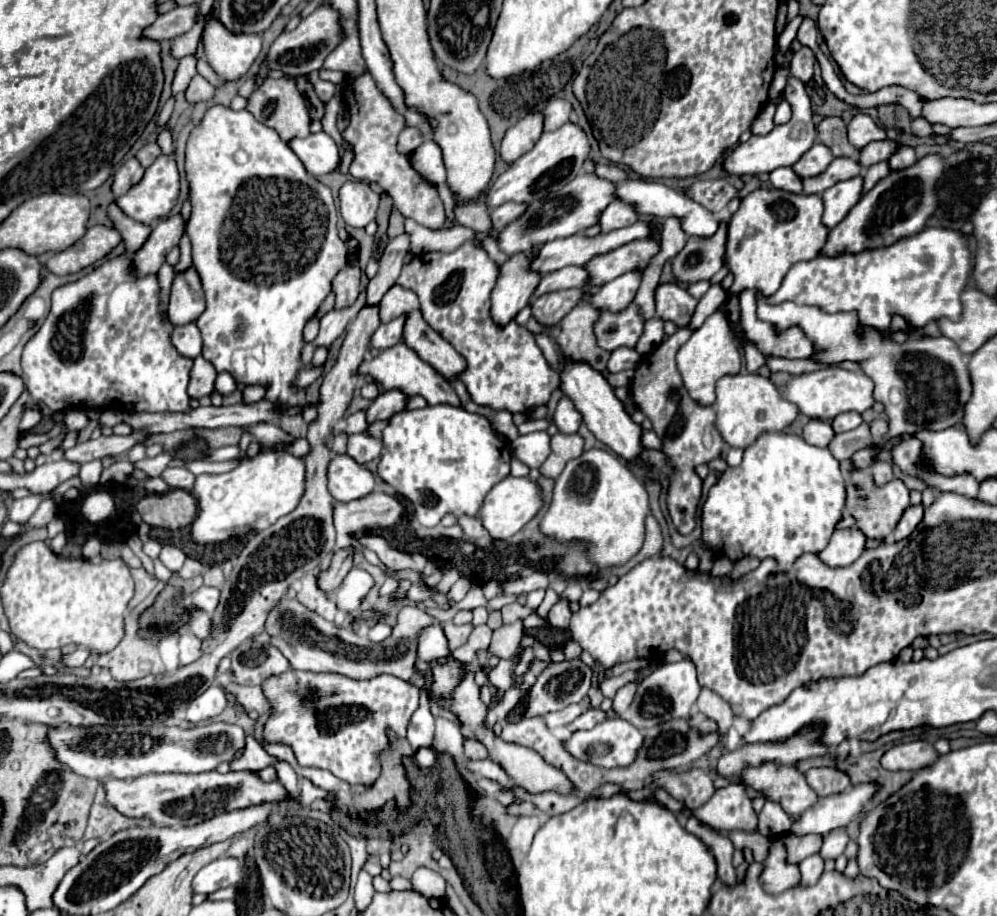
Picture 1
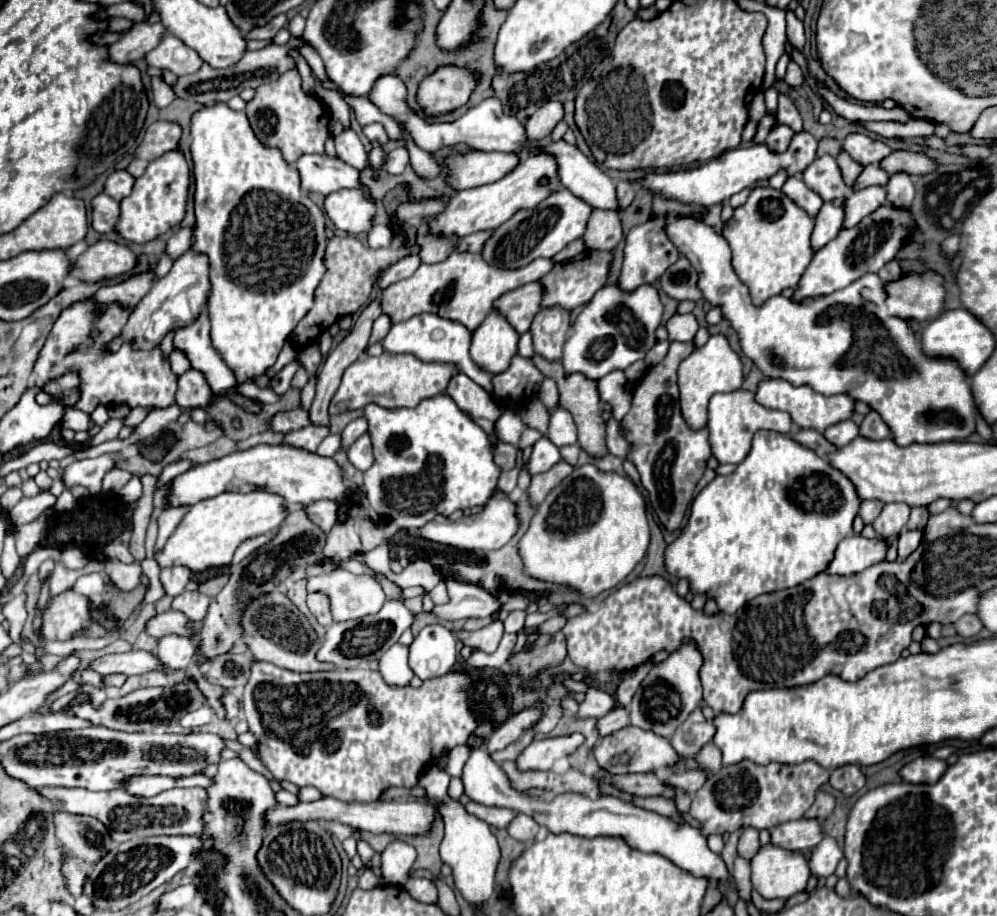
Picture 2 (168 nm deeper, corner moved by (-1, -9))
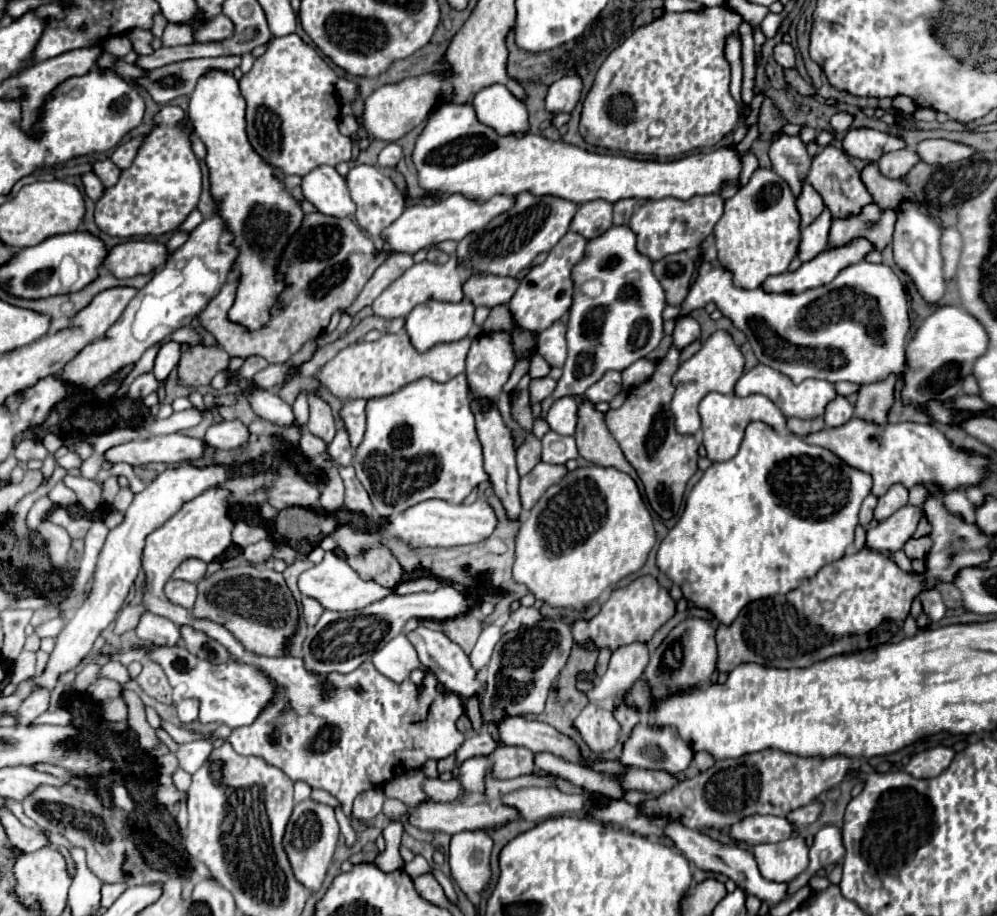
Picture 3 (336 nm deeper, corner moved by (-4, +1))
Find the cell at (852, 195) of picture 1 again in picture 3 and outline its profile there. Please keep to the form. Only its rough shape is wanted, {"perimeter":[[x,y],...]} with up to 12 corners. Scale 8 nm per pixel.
{"perimeter":[[830,213],[802,229],[798,253],[802,263],[826,249]]}

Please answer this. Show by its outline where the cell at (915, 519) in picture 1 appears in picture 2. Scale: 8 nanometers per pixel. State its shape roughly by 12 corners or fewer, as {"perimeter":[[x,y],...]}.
{"perimeter":[[901,531],[899,559],[905,559],[921,543],[921,531]]}

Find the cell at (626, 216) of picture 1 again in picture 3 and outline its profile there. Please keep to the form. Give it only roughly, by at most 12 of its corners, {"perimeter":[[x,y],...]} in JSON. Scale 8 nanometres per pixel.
{"perimeter":[[608,201],[580,205],[570,231],[596,237],[612,227]]}

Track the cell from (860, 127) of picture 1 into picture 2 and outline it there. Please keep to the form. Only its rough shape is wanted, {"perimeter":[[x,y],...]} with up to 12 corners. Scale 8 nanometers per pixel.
{"perimeter":[[851,133],[843,149],[859,165],[879,163],[891,149],[865,133]]}

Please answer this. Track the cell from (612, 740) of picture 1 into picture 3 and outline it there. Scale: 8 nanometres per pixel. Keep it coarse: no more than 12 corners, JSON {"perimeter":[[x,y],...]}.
{"perimeter":[[644,721],[622,747],[620,761],[676,775],[694,751],[674,729]]}

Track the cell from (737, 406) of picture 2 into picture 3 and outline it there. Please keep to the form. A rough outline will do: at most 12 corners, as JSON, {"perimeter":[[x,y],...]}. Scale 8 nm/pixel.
{"perimeter":[[708,393],[698,407],[714,463],[738,451],[750,421],[776,433],[786,417],[762,395]]}

